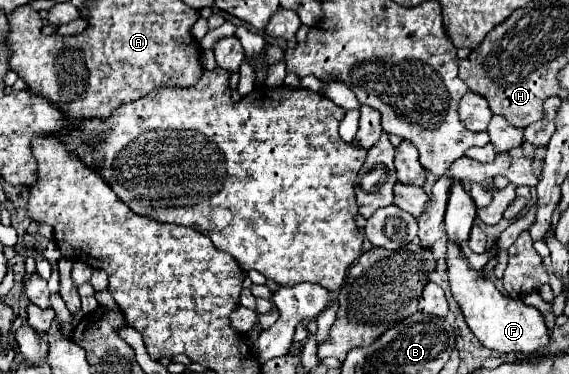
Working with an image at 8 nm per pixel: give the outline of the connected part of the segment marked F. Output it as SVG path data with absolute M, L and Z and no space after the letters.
M447 240L447 274L451 294L457 300L467 326L485 348L495 352L531 354L549 344L549 330L543 322L541 312L537 312L537 308L533 306L525 306L523 300L503 296L489 278L485 278L477 270L471 270L465 252L453 240Z

